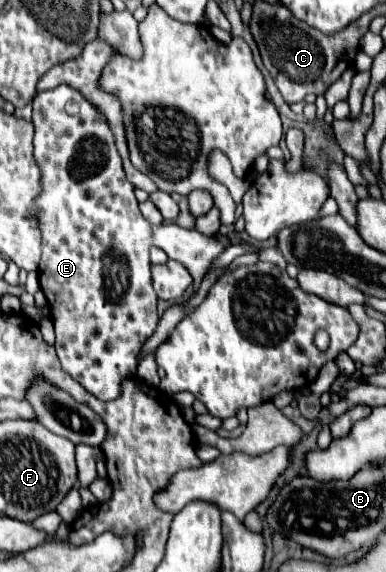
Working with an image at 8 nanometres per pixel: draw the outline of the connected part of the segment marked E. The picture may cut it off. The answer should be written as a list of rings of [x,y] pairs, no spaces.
[[[56,87],[52,91],[44,91],[40,95],[34,97],[34,111],[32,111],[32,123],[36,129],[34,135],[34,155],[36,161],[40,163],[42,169],[42,193],[36,199],[36,205],[40,207],[40,231],[42,231],[42,261],[40,261],[40,269],[38,269],[38,281],[40,287],[48,299],[48,307],[50,307],[50,319],[54,323],[54,331],[56,331],[56,353],[58,359],[64,367],[64,371],[78,381],[88,393],[92,393],[94,397],[98,397],[100,401],[114,401],[120,397],[120,389],[122,389],[122,381],[136,377],[136,367],[138,367],[138,357],[142,353],[144,343],[154,335],[156,327],[158,327],[158,311],[156,311],[156,293],[152,291],[152,281],[150,281],[150,247],[152,247],[152,227],[150,223],[140,215],[138,209],[138,201],[134,197],[134,187],[126,181],[124,171],[122,171],[122,161],[120,155],[116,151],[114,145],[114,137],[108,129],[108,123],[104,123],[104,119],[100,119],[100,115],[96,115],[96,111],[92,111],[92,103],[88,103],[78,91],[72,91],[70,87]]]

